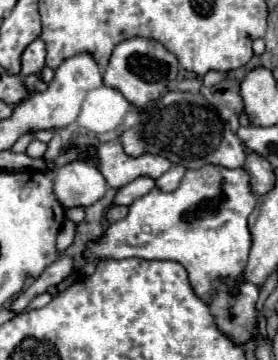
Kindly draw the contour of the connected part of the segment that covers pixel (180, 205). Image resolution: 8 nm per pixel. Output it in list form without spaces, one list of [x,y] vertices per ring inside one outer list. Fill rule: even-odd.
[[[206,164],[204,168],[186,170],[180,186],[172,192],[162,192],[158,186],[146,196],[130,204],[126,218],[108,226],[100,242],[88,244],[86,254],[92,258],[144,258],[144,260],[174,260],[180,262],[190,276],[190,284],[200,300],[208,302],[212,298],[216,280],[230,276],[236,278],[244,272],[248,250],[252,246],[252,236],[248,230],[248,216],[256,206],[256,194],[250,186],[250,176],[244,168],[228,170],[224,166]]]

